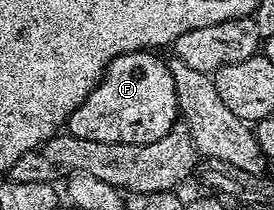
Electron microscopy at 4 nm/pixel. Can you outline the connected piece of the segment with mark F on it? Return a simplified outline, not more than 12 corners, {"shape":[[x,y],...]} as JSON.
{"shape":[[117,55],[67,117],[97,143],[153,143],[180,120],[170,64]]}

